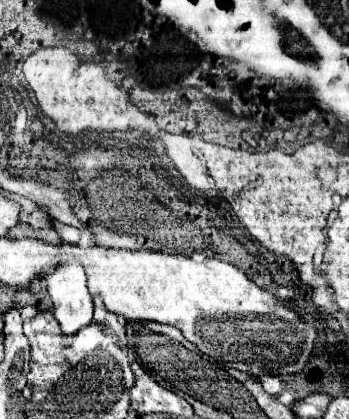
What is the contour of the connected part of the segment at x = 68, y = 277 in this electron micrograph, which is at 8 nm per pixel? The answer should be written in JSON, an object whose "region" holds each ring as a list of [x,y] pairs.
{"region":[[[79,262],[57,264],[51,274],[43,274],[43,280],[45,280],[45,288],[53,300],[53,316],[61,324],[63,334],[75,334],[77,330],[91,324],[93,302],[91,302],[91,294],[87,290],[87,278],[85,278],[83,266],[79,266]]]}

